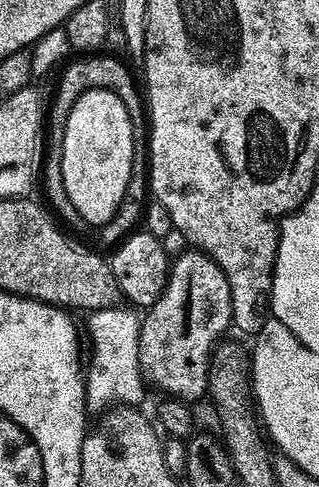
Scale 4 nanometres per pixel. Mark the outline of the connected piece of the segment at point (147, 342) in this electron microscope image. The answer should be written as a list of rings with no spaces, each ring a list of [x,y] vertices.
[[[187,250],[176,264],[174,261],[170,265],[167,285],[161,298],[157,298],[157,302],[146,309],[139,325],[139,368],[143,371],[144,381],[179,401],[192,402],[202,396],[204,399],[208,395],[207,372],[211,368],[212,351],[224,335],[222,332],[227,324],[229,328],[231,323],[231,291],[221,266],[213,263],[204,252]]]

